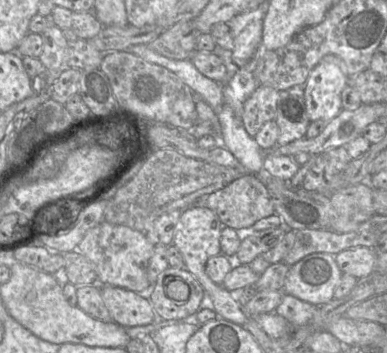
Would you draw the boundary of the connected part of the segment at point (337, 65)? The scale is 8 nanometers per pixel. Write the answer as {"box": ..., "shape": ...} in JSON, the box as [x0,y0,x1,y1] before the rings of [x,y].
{"box":[305,55,349,122],"shape":[[[326,55],[313,68],[305,82],[305,106],[311,122],[322,119],[329,122],[335,118],[342,108],[341,93],[349,83],[349,76],[345,71],[345,63],[335,55]]]}

